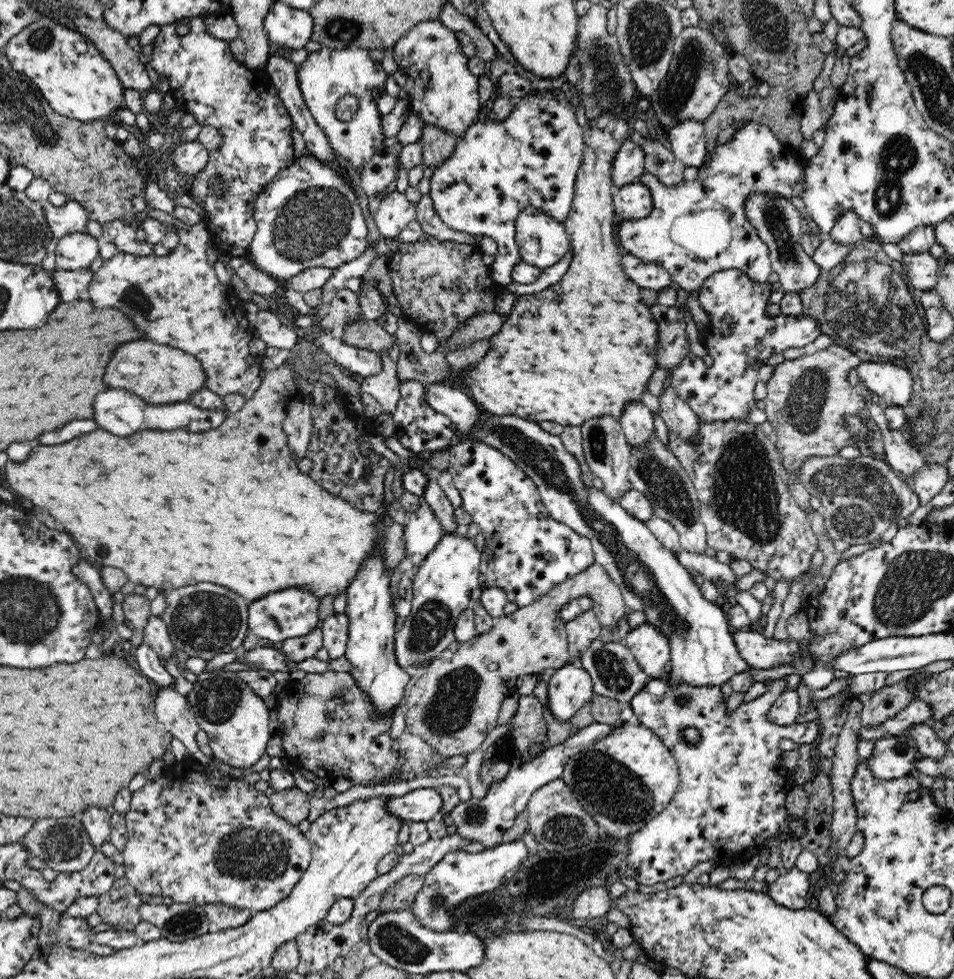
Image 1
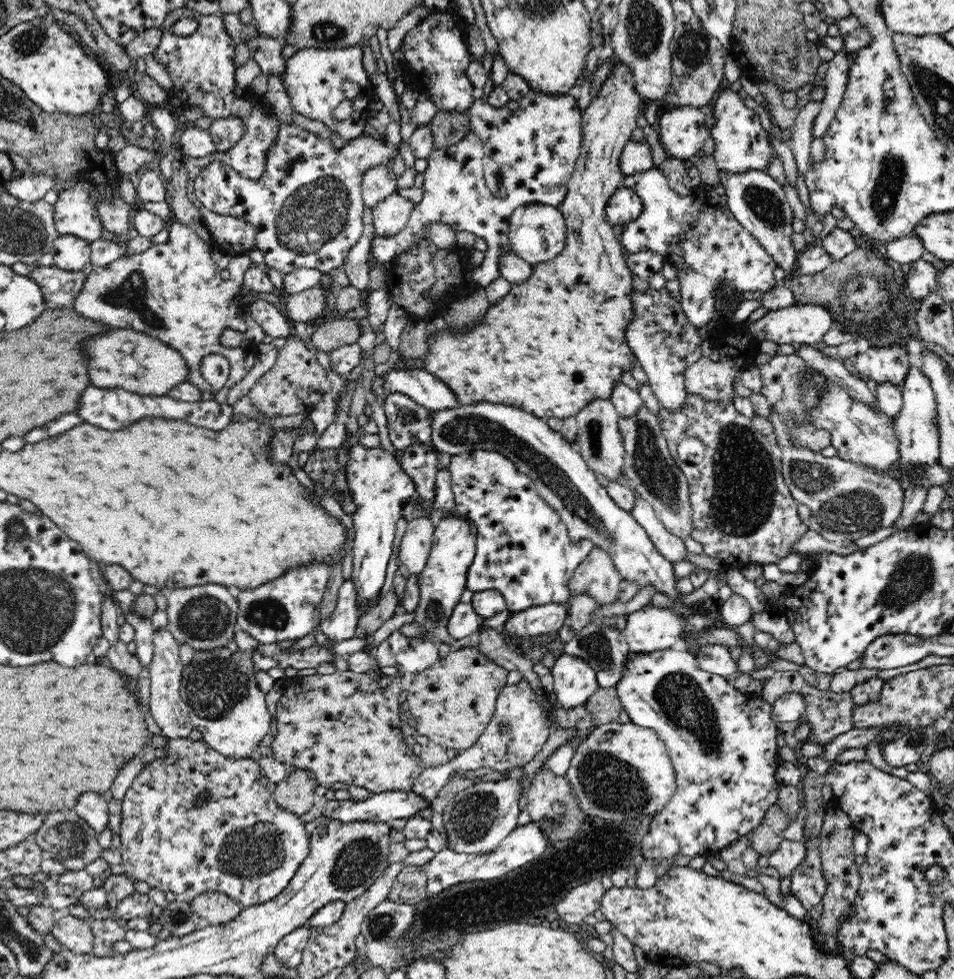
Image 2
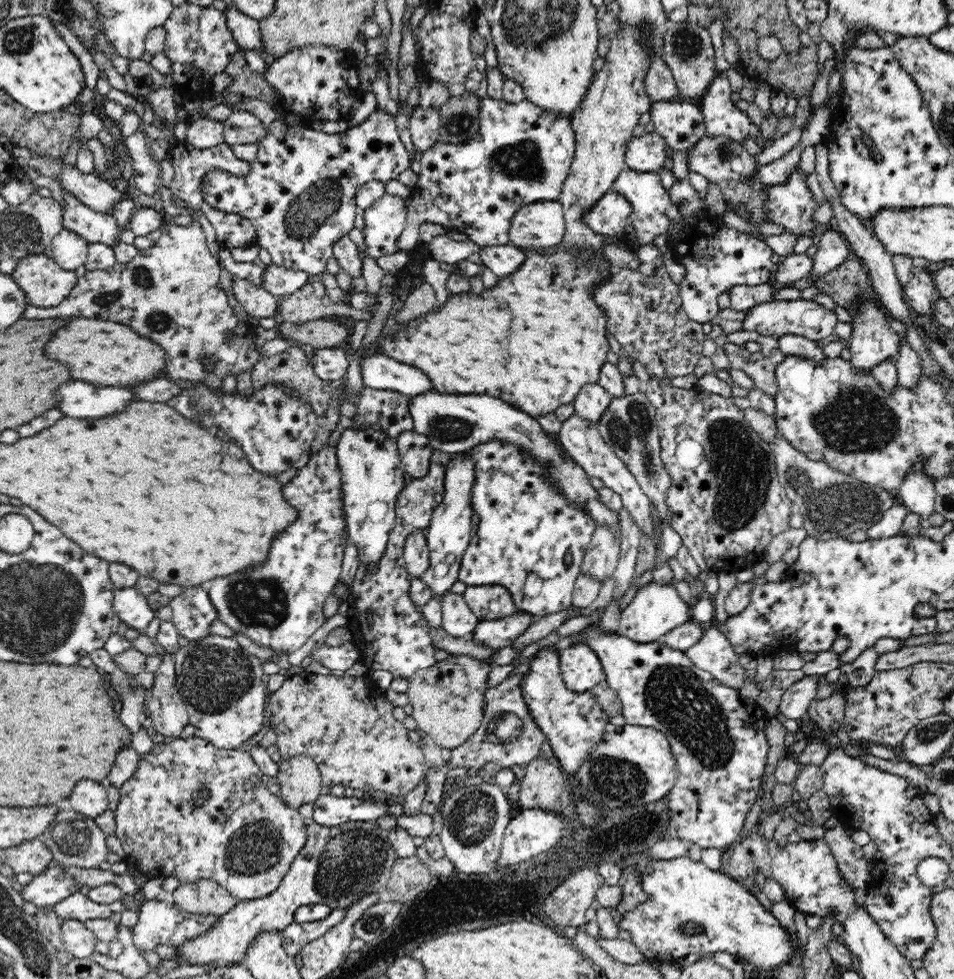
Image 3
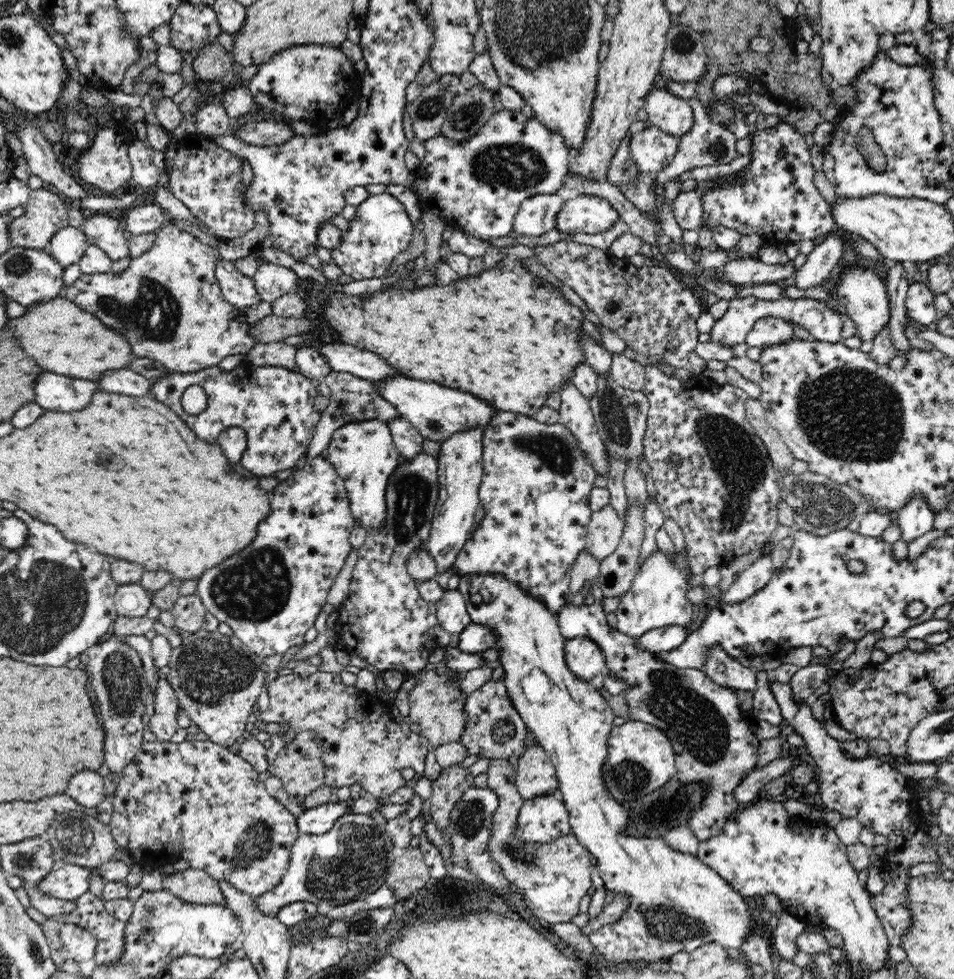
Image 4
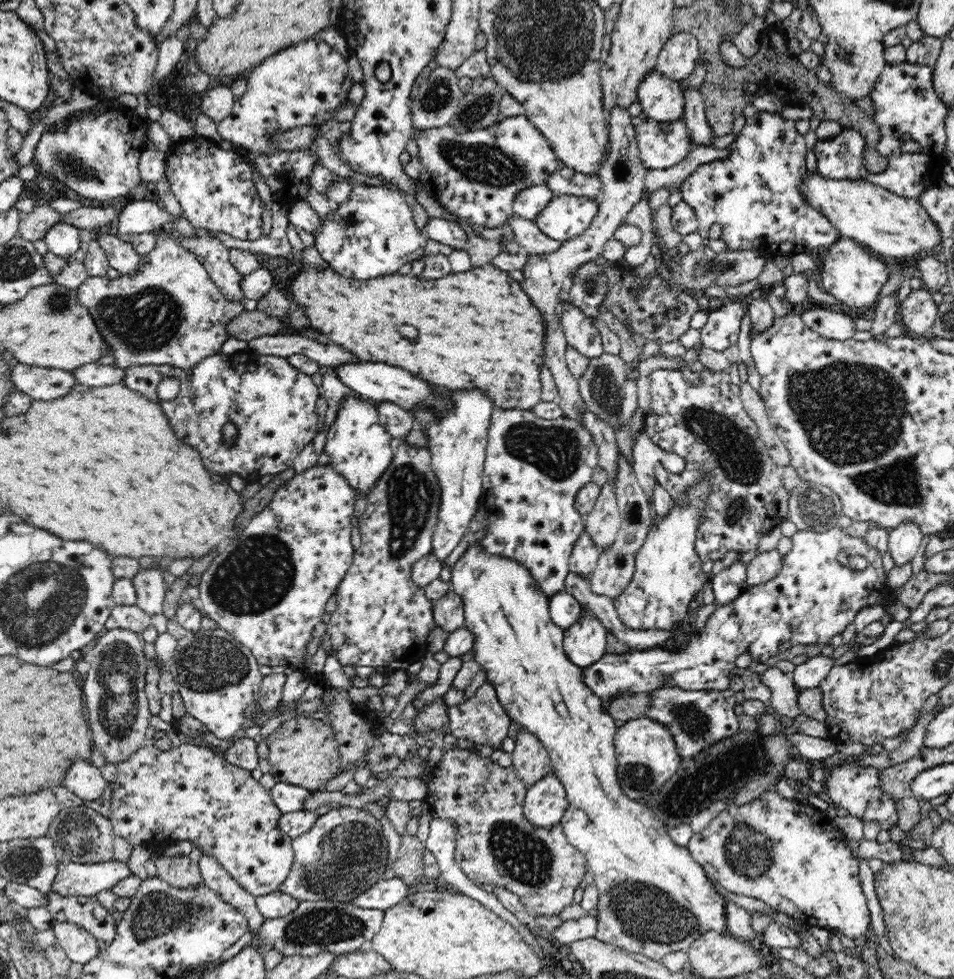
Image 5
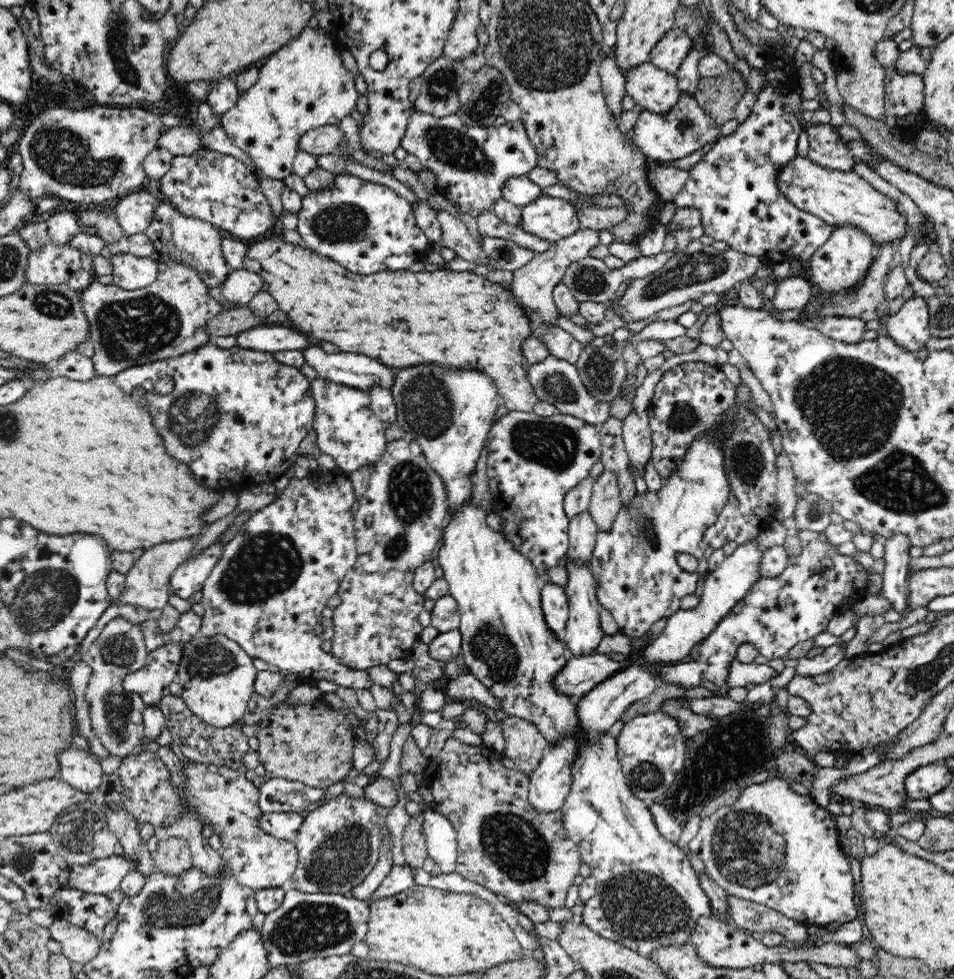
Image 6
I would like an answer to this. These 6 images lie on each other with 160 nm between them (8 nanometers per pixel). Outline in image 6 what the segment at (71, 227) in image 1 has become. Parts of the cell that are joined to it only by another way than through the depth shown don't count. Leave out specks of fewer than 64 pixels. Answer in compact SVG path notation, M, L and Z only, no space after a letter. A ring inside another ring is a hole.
M115 251L111 263L114 285L120 289L138 290L148 288L150 284L156 282L158 274L160 274L158 262L156 262L153 255L140 258L131 252L119 254Z

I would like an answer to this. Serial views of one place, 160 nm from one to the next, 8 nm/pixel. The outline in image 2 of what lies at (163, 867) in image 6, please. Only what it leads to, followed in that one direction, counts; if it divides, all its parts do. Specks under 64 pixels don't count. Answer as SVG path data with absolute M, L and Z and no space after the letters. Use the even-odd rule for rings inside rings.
M215 890L202 892L189 905L199 918L207 918L210 924L224 924L232 920L243 906L223 892Z

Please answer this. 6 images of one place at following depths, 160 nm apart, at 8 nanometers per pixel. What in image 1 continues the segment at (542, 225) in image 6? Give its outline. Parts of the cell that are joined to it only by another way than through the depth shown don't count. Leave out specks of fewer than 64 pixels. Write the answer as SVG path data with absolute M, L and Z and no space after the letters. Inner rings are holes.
M638 181L621 186L613 196L613 205L622 221L645 218L651 214L653 208L650 189Z

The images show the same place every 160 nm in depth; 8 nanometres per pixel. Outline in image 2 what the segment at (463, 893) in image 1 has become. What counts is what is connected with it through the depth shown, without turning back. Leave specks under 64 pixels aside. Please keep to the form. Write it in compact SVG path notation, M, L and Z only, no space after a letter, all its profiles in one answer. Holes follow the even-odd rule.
M531 820L524 826L514 828L498 848L485 855L467 855L450 849L442 849L440 852L433 854L430 862L426 862L422 866L427 876L427 896L434 896L434 894L438 894L442 890L446 890L446 888L450 888L450 886L460 882L500 878L507 872L516 870L540 856L548 849L549 842L544 829L537 822Z

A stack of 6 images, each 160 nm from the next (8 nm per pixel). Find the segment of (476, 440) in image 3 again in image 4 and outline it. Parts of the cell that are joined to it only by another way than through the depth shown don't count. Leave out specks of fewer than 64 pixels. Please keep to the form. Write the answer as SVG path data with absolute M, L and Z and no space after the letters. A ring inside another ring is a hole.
M388 376L384 380L372 380L376 393L390 402L398 414L408 419L421 432L425 439L444 442L452 434L472 428L486 426L490 418L498 411L486 401L468 392L448 388L441 384L426 380L418 380L408 376Z

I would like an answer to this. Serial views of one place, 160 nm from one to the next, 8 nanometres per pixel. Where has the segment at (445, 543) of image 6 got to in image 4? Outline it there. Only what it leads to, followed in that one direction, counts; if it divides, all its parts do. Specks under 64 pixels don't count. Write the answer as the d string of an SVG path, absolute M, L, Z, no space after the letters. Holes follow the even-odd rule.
M472 572L472 574L460 574L459 584L457 590L464 597L465 605L468 609L468 614L470 615L470 620L474 624L480 624L492 629L496 633L496 642L494 642L494 648L498 651L498 661L500 666L502 666L504 676L502 676L502 681L506 685L506 691L509 695L511 704L513 708L518 712L521 720L526 724L526 727L534 735L536 743L542 746L547 752L550 761L555 766L556 777L558 779L558 789L562 793L564 804L566 805L566 810L568 811L568 824L571 829L571 833L578 840L581 846L584 846L588 850L596 861L596 868L598 869L599 875L604 883L605 892L612 891L614 895L622 894L624 897L628 897L631 900L630 906L622 912L622 916L616 918L610 925L604 927L604 931L590 933L587 937L602 955L603 958L613 962L624 962L626 960L644 960L646 962L656 962L656 961L668 961L671 956L674 956L677 952L692 952L696 950L698 946L706 944L708 942L716 942L720 946L728 949L739 949L741 948L744 938L750 934L750 930L758 929L760 931L765 927L759 920L758 916L748 908L744 897L738 894L726 880L724 880L714 869L706 866L696 855L688 854L684 852L678 852L670 845L666 843L663 836L660 837L636 837L633 835L628 835L628 826L630 826L630 821L632 818L632 810L626 806L626 803L616 800L607 789L604 780L604 764L606 764L608 755L608 736L612 732L614 725L614 719L616 713L612 707L604 699L604 696L599 692L598 685L595 682L590 682L584 678L576 676L568 666L565 659L565 642L567 638L562 636L561 630L559 629L558 621L556 620L556 614L550 612L549 608L537 598L534 598L531 594L528 594L524 588L518 586L515 582L508 580L503 573L496 572Z

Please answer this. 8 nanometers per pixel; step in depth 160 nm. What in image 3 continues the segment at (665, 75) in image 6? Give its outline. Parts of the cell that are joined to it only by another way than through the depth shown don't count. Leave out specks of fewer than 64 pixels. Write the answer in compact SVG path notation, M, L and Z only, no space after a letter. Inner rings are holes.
M658 100L649 108L650 129L666 141L670 150L686 151L706 133L699 106L683 100Z

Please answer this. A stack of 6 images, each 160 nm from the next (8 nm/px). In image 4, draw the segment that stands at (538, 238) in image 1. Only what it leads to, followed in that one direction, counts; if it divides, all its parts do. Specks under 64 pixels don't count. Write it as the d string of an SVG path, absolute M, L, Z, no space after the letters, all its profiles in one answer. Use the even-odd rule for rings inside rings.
M536 194L526 198L513 223L513 229L522 236L539 237L555 228L555 219L564 200L556 194Z

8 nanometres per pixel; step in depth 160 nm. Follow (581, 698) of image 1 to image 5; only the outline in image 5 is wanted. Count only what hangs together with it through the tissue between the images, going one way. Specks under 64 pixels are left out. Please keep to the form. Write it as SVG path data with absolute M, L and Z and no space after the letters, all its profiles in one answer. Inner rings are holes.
M588 607L564 630L563 649L576 666L586 668L606 654L607 628Z

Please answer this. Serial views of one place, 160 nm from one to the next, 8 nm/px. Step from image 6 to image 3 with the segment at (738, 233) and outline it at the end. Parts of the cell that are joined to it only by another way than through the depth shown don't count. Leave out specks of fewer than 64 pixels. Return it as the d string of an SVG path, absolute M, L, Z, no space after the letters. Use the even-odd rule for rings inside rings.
M799 164L794 166L794 170L790 172L790 176L786 178L784 184L768 184L764 186L764 202L762 202L763 212L765 216L762 219L754 219L750 212L746 211L745 204L729 204L725 200L726 212L733 212L742 221L748 223L748 225L759 225L764 222L773 223L778 225L786 231L786 234L792 234L793 236L811 236L812 234L818 232L821 227L818 222L814 221L813 217L818 209L818 201L814 198L812 191L808 188L806 184L806 174Z

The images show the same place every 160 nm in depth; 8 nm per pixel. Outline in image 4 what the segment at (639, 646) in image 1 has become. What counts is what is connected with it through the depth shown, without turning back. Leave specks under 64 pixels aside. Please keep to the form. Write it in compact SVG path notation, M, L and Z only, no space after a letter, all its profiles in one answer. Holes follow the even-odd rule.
M656 548L639 564L630 590L619 597L614 611L617 629L633 639L644 632L663 626L685 626L692 620L694 605L686 599L689 580L694 575L689 565L686 548L683 552L668 552Z

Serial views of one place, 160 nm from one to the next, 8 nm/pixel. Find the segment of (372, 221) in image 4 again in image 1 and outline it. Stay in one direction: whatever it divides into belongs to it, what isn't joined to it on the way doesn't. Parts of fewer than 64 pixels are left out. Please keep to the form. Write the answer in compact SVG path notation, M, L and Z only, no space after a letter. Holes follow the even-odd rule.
M396 189L382 197L377 212L372 215L382 238L397 238L398 234L416 219L414 205L406 199L404 193Z

